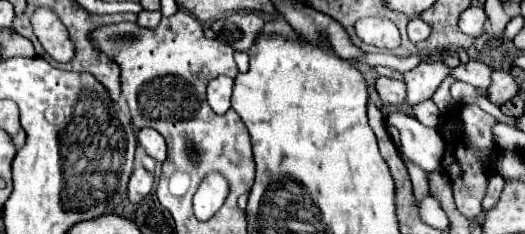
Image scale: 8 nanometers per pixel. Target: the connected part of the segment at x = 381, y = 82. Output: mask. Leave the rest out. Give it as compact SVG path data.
M378 77L376 79L376 91L380 95L382 105L386 105L386 107L398 107L406 99L406 85L402 81L396 81L396 79Z

